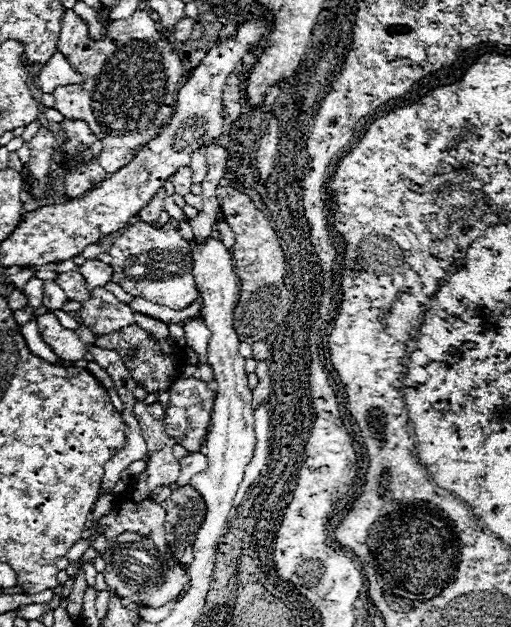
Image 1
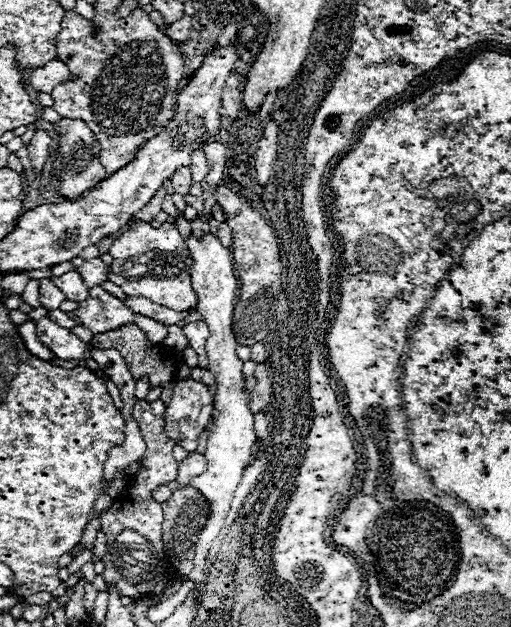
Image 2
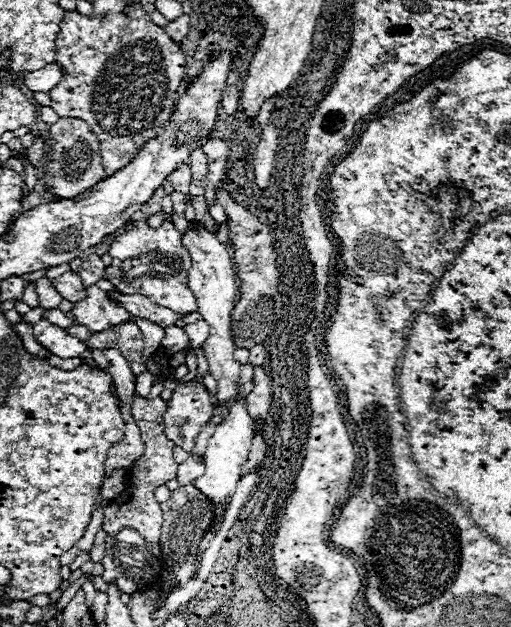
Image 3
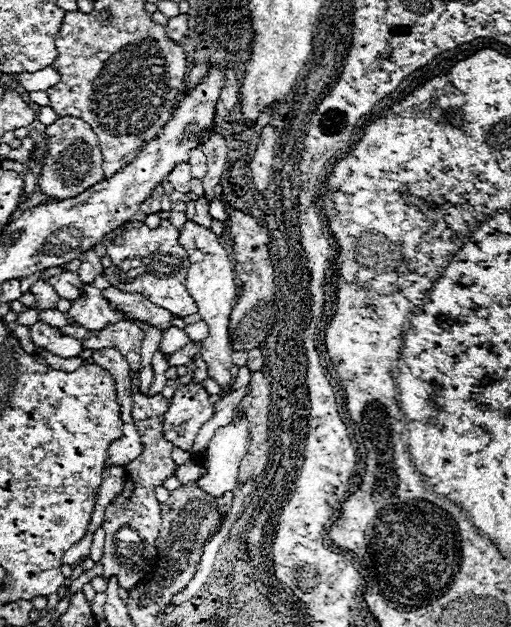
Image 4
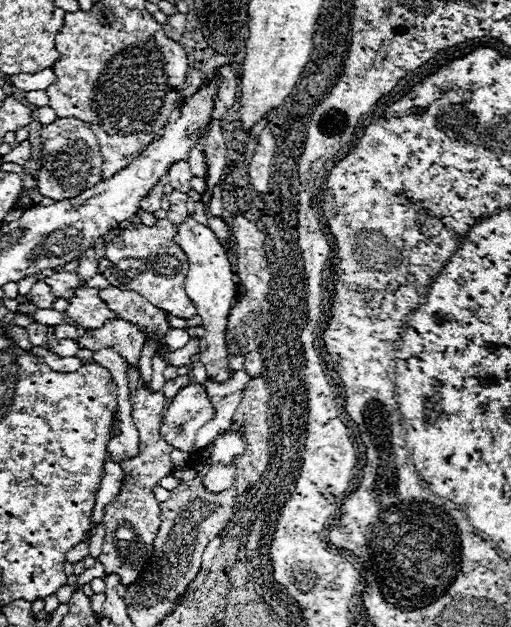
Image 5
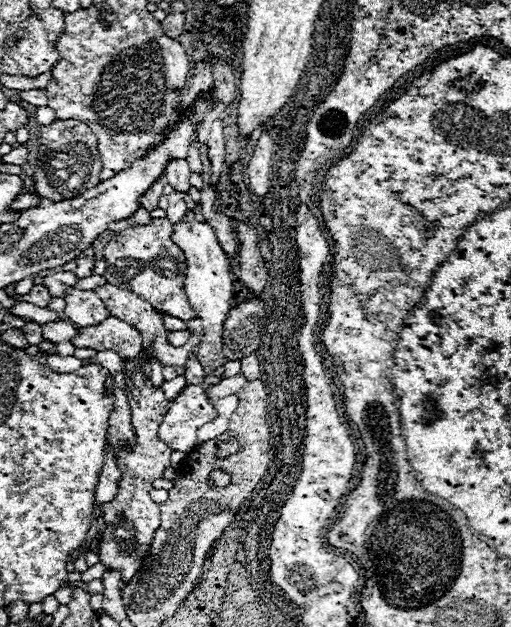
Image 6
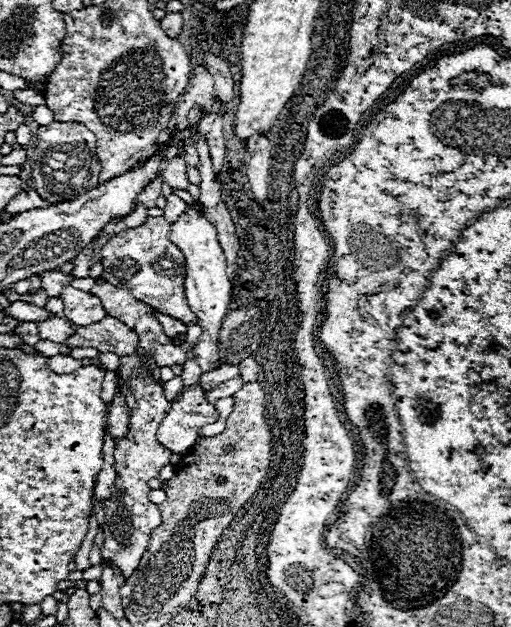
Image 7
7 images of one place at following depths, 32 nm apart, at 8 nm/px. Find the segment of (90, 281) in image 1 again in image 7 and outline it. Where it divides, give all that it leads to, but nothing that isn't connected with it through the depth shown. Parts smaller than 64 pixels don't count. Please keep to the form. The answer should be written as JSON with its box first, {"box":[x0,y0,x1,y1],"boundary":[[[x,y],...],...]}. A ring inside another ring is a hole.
{"box":[72,246,94,278],"boundary":[[[86,246],[72,262],[74,262],[74,270],[72,270],[72,274],[76,276],[76,278],[86,278],[88,274],[90,274],[90,264],[92,264],[92,256],[94,252],[92,252],[92,246]]]}

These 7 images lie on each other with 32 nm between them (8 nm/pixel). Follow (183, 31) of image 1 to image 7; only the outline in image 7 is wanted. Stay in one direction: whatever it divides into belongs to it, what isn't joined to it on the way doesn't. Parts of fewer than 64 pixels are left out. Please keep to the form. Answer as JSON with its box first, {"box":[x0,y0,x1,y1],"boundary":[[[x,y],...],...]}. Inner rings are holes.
{"box":[160,12,182,36],"boundary":[[[170,12],[160,20],[162,30],[166,32],[166,36],[180,36],[182,32],[182,14],[180,12]]]}

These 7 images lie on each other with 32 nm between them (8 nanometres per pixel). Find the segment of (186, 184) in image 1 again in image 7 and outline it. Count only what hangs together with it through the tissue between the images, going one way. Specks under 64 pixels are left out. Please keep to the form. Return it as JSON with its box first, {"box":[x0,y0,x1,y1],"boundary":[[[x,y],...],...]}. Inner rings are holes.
{"box":[160,158,188,190],"boundary":[[[168,158],[162,166],[162,172],[160,172],[160,178],[172,186],[172,188],[180,188],[180,190],[186,190],[188,188],[188,164],[184,158]]]}

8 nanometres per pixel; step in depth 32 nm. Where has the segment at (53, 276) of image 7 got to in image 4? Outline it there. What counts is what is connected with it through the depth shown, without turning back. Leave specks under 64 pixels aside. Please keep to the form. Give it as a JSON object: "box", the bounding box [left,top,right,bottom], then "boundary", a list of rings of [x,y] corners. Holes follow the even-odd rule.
{"box":[48,272,84,300],"boundary":[[[62,272],[54,278],[48,278],[48,282],[54,286],[56,294],[60,298],[66,298],[66,300],[76,300],[80,296],[82,286],[84,286],[76,272]]]}

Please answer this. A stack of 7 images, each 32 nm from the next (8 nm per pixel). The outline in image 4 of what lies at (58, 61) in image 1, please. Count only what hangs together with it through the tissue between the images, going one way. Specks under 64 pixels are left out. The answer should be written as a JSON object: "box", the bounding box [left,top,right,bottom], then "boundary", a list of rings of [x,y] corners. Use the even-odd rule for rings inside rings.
{"box":[18,66,60,92],"boundary":[[[46,66],[44,70],[38,70],[32,74],[18,74],[20,86],[24,86],[28,92],[38,92],[38,90],[46,92],[48,88],[58,84],[58,80],[60,80],[60,74],[52,66]]]}

